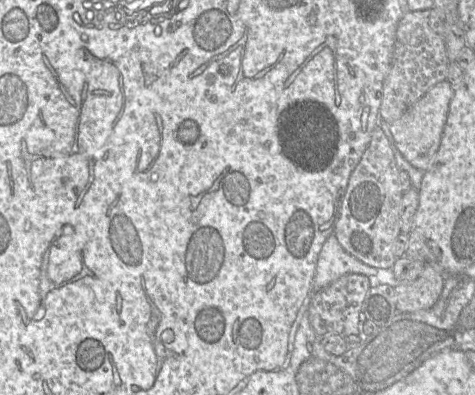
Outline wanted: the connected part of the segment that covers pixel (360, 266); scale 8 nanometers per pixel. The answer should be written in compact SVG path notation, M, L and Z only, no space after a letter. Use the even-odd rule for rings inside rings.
M332 233L324 242L316 263L312 291L318 291L347 274L376 275L378 268L366 265L347 253Z

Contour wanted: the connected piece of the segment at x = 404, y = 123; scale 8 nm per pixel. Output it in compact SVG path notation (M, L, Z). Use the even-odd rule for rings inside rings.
M447 80L428 90L412 107L390 126L395 147L413 167L428 170L439 149L454 91Z

